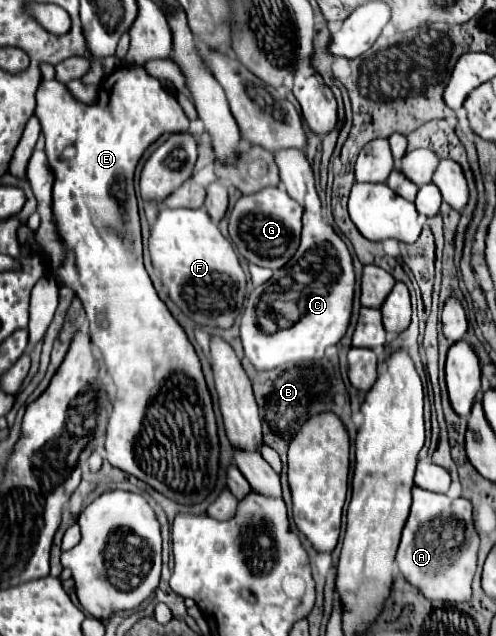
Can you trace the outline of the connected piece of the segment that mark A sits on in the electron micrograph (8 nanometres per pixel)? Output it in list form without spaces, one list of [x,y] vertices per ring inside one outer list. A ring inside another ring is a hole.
[[[412,487],[412,507],[402,529],[402,539],[396,553],[400,573],[408,583],[416,585],[430,599],[466,601],[470,599],[470,583],[476,571],[478,535],[472,525],[472,505],[466,499],[448,499],[446,495]],[[458,529],[456,549],[444,545],[444,533]]]

